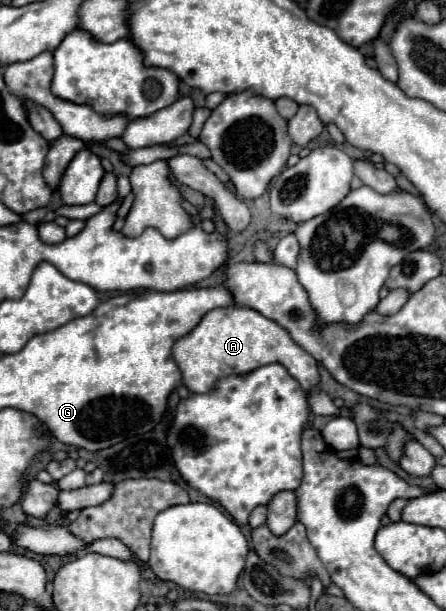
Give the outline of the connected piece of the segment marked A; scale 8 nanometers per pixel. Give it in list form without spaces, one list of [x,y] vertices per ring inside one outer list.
[[[229,306],[207,312],[187,336],[175,342],[173,360],[179,364],[183,384],[195,394],[207,394],[217,388],[219,380],[235,374],[247,374],[267,364],[283,364],[287,372],[301,384],[305,394],[319,386],[319,370],[315,358],[299,348],[299,344],[291,340],[283,326],[275,324],[253,308]]]

